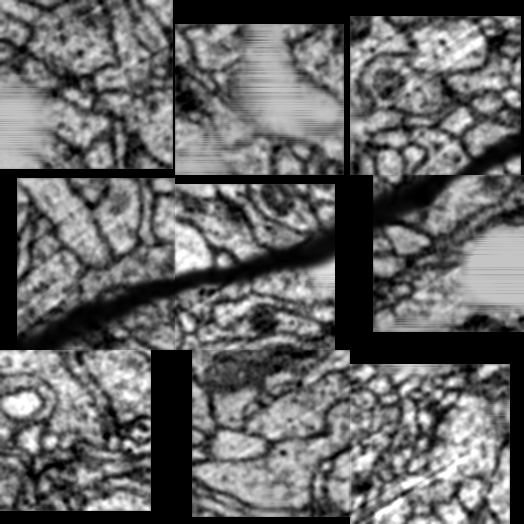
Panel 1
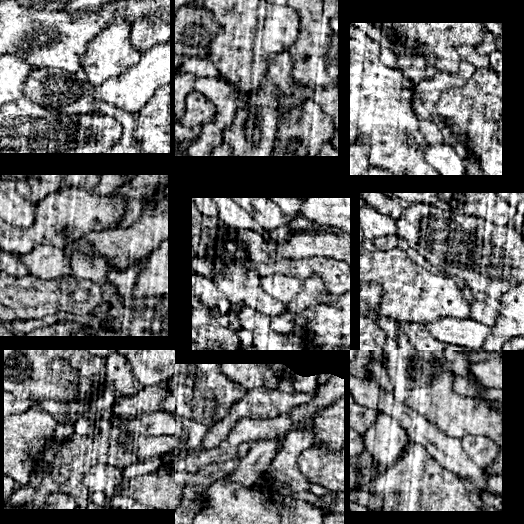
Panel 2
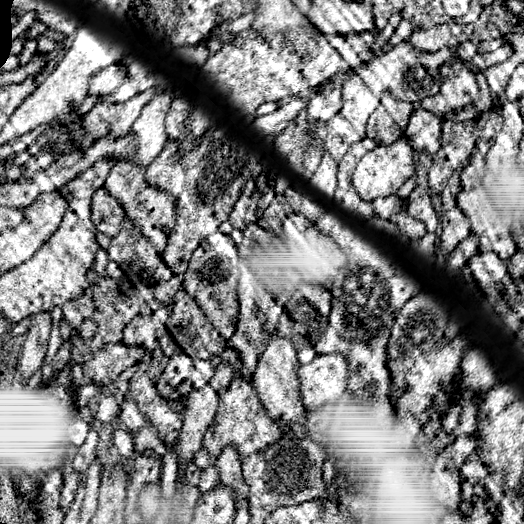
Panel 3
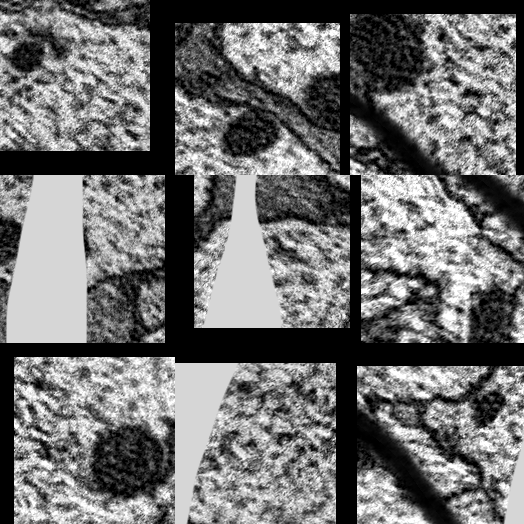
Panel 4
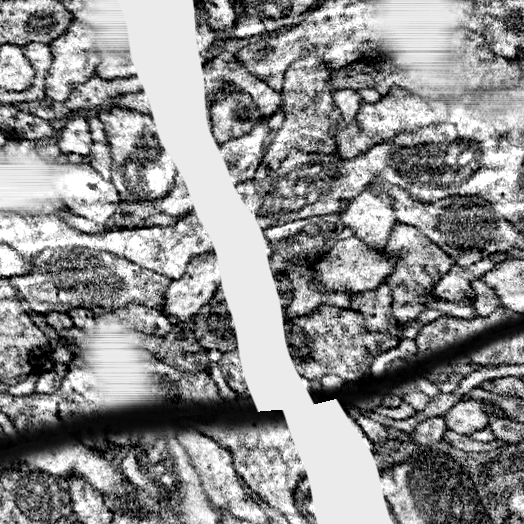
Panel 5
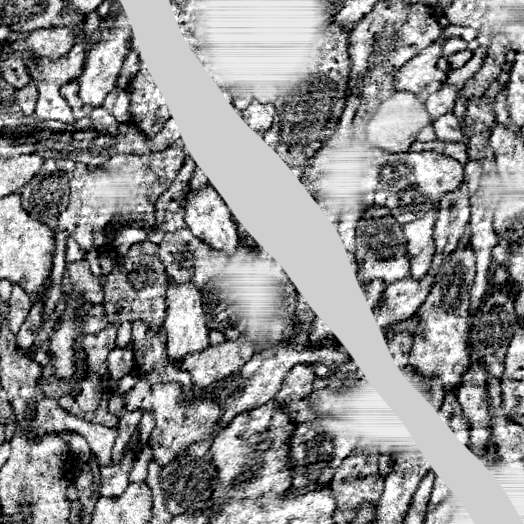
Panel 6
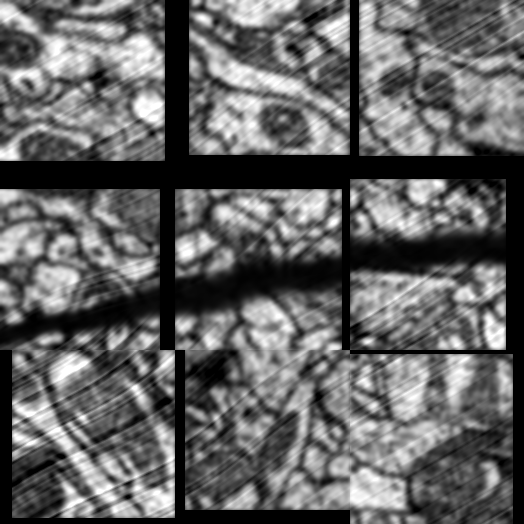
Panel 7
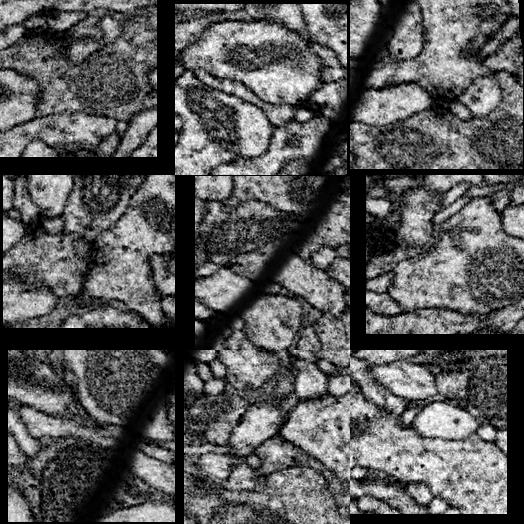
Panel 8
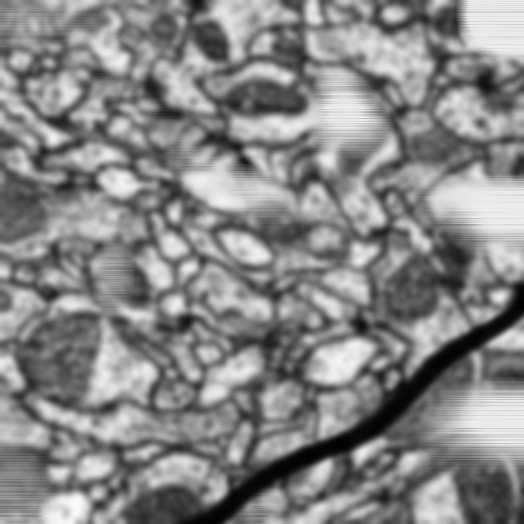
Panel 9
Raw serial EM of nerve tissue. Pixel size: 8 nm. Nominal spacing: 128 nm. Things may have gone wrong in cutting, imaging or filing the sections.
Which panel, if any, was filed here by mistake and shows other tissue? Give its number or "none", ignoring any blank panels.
4

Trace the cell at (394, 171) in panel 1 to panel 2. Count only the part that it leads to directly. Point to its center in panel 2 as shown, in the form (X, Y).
(199, 108)

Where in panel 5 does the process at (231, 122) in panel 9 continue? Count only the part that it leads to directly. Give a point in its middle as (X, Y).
(342, 29)

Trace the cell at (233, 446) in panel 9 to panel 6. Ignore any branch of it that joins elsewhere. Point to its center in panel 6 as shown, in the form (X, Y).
(69, 93)

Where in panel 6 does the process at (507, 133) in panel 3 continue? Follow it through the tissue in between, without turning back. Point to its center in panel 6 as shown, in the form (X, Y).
(523, 70)

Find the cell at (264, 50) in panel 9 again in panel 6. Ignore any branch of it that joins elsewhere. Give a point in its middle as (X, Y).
(517, 240)

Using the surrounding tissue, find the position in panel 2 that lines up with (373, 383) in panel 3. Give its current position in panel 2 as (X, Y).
(99, 15)

